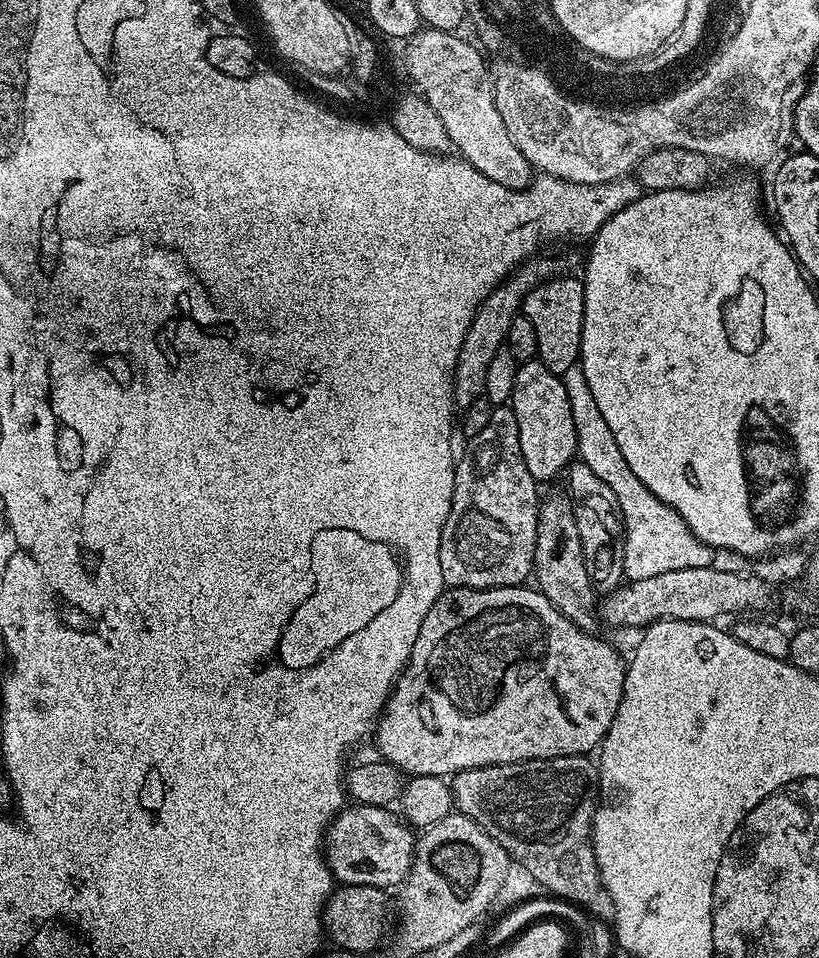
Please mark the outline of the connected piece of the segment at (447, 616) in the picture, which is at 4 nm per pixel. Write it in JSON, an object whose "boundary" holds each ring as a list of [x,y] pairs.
{"boundary":[[[513,586],[510,588],[448,588],[434,606],[430,606],[430,614],[422,618],[422,630],[418,630],[418,638],[414,638],[414,650],[410,654],[408,664],[400,673],[389,696],[380,719],[376,721],[374,741],[380,747],[379,754],[393,767],[409,777],[443,776],[451,778],[457,772],[478,766],[494,766],[495,764],[517,764],[523,760],[553,760],[563,756],[582,756],[599,749],[604,735],[614,722],[614,714],[618,710],[620,700],[624,696],[625,657],[616,653],[612,644],[599,640],[599,635],[584,632],[570,618],[562,615],[535,587]]]}

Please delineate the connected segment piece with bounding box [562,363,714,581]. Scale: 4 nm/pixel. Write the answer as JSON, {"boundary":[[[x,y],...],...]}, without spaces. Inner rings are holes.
{"boundary":[[[579,363],[570,366],[562,377],[566,386],[566,398],[570,398],[570,414],[574,414],[574,426],[576,427],[576,455],[579,463],[590,466],[610,490],[614,490],[618,498],[618,506],[622,506],[622,518],[624,519],[624,575],[629,581],[642,578],[654,578],[654,574],[666,574],[669,570],[690,570],[691,568],[706,568],[713,563],[714,549],[709,544],[704,544],[686,526],[686,522],[666,502],[662,502],[638,478],[634,476],[634,470],[622,458],[622,450],[618,450],[618,442],[614,442],[614,434],[606,426],[606,418],[598,411],[598,405],[594,403],[594,394],[590,394],[590,386],[586,386],[586,374],[581,370]]]}

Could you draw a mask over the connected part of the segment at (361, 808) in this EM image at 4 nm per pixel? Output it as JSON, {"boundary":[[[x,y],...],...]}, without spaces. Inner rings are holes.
{"boundary":[[[360,803],[340,809],[324,834],[324,860],[332,872],[333,881],[341,885],[374,886],[385,890],[403,884],[412,865],[412,855],[416,852],[417,837],[413,829],[392,810],[388,806]]]}

